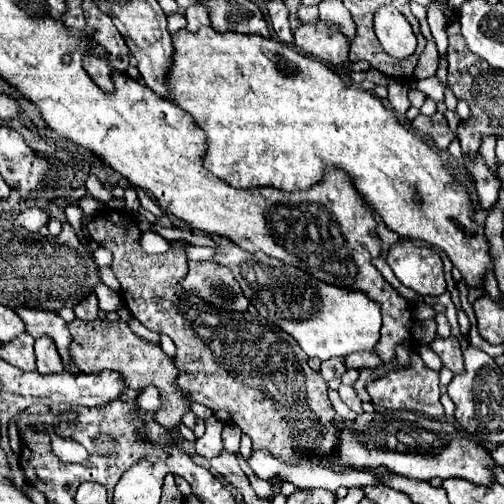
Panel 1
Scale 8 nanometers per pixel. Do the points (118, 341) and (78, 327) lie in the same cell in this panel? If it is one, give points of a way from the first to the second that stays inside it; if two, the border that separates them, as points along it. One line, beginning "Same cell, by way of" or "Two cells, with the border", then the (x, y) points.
Same cell, by way of (97, 339)

